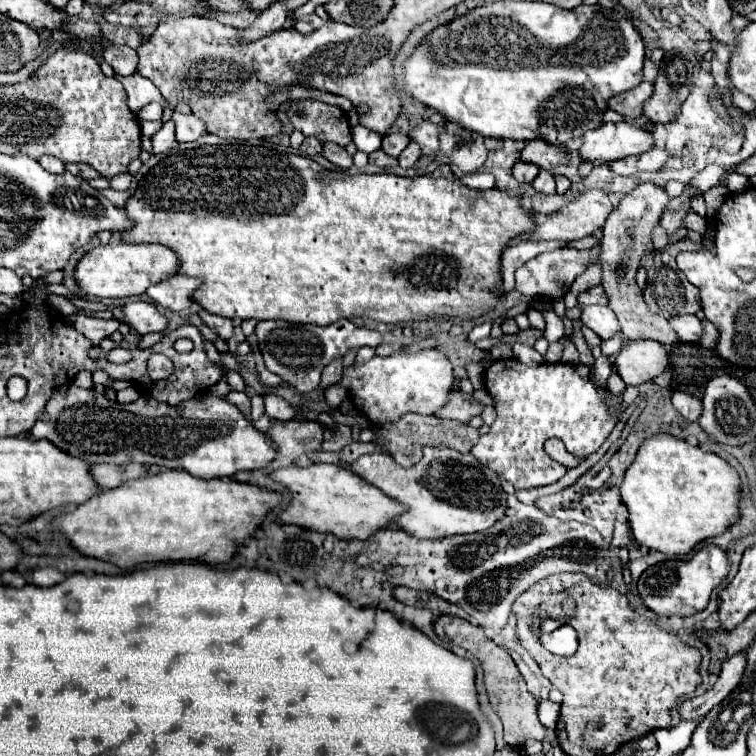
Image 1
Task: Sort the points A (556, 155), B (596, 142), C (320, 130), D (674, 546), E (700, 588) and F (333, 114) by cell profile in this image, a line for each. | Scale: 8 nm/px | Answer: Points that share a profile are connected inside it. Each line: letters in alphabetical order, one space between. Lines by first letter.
A
B
C F
D
E

